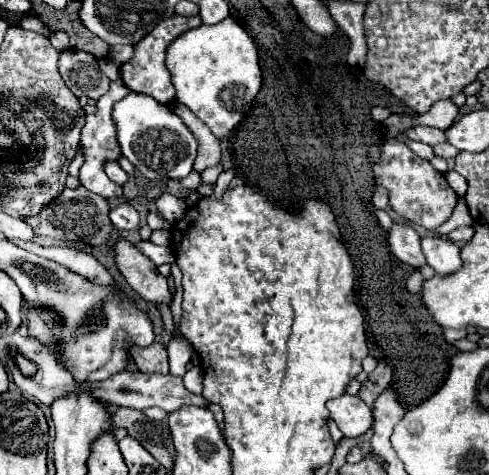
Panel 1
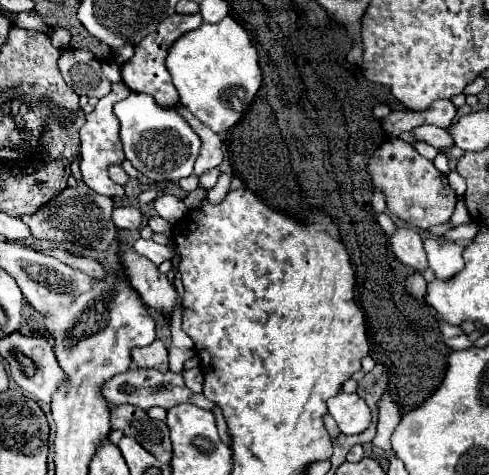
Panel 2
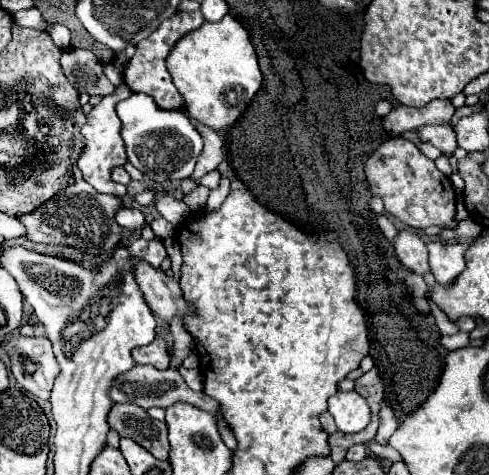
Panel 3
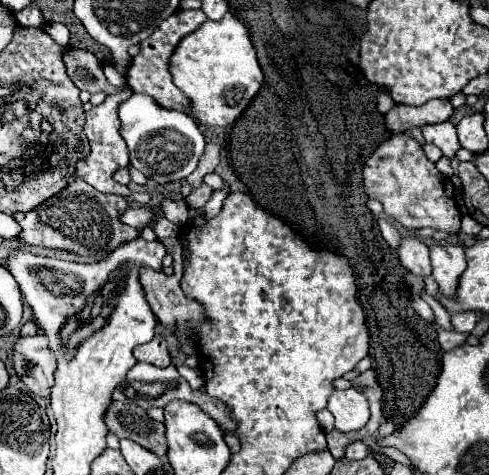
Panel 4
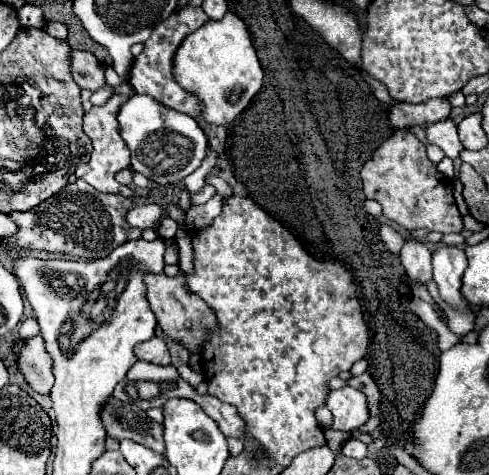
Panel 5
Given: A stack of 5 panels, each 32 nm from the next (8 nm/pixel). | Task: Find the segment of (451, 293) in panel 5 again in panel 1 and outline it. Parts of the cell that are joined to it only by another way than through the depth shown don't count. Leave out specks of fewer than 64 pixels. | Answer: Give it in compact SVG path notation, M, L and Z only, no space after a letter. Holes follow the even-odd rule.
M422 236L422 252L426 262L434 268L436 274L452 274L462 266L460 246L440 236Z

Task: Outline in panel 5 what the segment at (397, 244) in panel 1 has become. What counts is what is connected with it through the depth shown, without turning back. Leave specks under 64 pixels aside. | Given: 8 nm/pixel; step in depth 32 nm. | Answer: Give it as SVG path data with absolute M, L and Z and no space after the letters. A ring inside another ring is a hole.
M406 238L402 250L400 250L400 262L406 268L406 274L412 278L418 278L420 282L426 282L432 278L432 264L430 264L430 248L416 240Z

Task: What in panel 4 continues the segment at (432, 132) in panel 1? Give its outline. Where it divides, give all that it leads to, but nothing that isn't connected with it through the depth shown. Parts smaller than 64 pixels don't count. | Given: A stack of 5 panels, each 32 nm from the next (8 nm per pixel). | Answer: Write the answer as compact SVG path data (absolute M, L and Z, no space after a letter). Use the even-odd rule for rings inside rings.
M442 122L442 124L432 124L432 126L424 126L422 128L424 140L438 146L444 156L452 158L456 154L456 150L460 148L458 138L456 138L456 128L450 122Z

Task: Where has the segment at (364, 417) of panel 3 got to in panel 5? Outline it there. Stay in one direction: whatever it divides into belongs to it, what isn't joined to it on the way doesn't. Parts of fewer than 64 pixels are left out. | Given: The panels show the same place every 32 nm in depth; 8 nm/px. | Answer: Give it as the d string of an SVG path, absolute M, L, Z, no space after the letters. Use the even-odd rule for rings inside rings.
M342 388L332 390L326 400L328 410L334 414L334 430L354 432L368 422L368 402L366 396L356 388Z

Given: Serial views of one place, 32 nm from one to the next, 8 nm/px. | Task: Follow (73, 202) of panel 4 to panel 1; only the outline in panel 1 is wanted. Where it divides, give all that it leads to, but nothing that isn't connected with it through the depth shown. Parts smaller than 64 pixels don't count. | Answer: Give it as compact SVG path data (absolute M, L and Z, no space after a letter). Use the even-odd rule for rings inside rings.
M76 188L76 190L64 190L56 200L52 200L40 214L26 218L26 222L34 228L36 234L40 236L50 236L56 240L70 240L70 242L84 242L92 246L102 246L106 244L112 224L108 218L110 206L102 196L96 196L88 192L86 188Z

